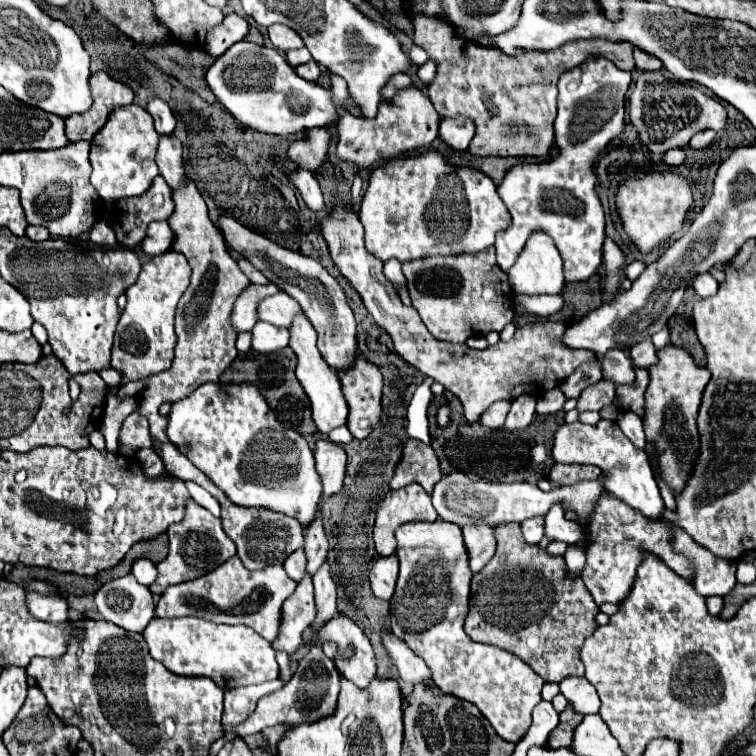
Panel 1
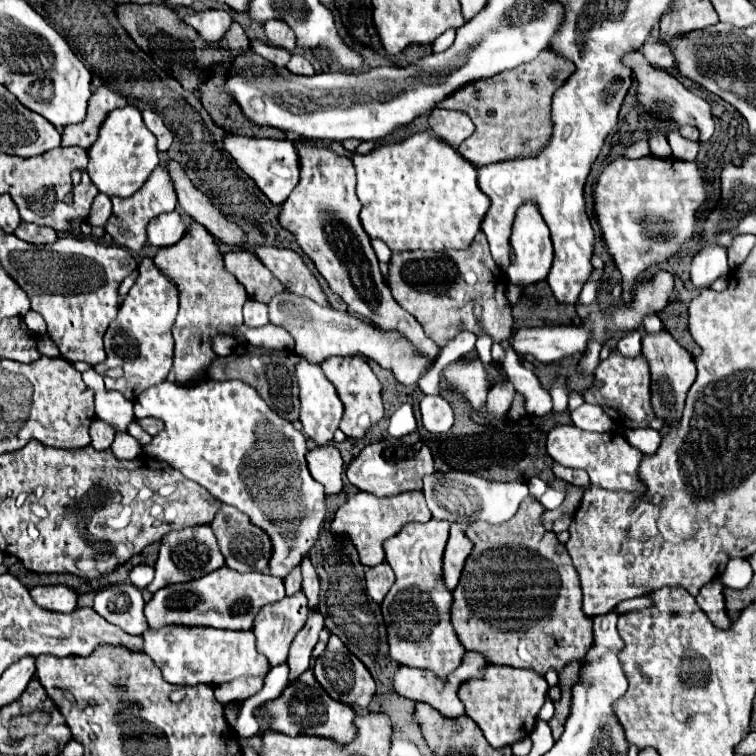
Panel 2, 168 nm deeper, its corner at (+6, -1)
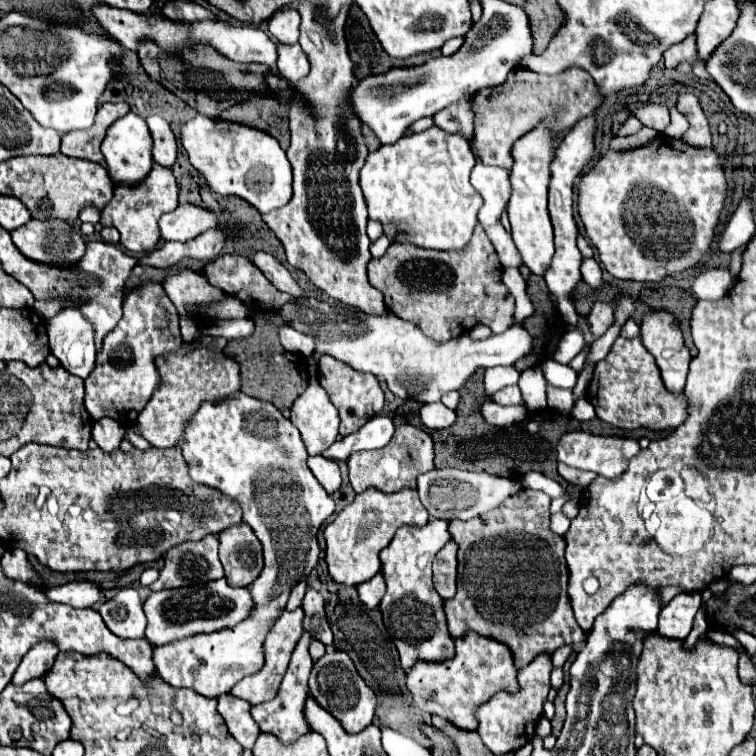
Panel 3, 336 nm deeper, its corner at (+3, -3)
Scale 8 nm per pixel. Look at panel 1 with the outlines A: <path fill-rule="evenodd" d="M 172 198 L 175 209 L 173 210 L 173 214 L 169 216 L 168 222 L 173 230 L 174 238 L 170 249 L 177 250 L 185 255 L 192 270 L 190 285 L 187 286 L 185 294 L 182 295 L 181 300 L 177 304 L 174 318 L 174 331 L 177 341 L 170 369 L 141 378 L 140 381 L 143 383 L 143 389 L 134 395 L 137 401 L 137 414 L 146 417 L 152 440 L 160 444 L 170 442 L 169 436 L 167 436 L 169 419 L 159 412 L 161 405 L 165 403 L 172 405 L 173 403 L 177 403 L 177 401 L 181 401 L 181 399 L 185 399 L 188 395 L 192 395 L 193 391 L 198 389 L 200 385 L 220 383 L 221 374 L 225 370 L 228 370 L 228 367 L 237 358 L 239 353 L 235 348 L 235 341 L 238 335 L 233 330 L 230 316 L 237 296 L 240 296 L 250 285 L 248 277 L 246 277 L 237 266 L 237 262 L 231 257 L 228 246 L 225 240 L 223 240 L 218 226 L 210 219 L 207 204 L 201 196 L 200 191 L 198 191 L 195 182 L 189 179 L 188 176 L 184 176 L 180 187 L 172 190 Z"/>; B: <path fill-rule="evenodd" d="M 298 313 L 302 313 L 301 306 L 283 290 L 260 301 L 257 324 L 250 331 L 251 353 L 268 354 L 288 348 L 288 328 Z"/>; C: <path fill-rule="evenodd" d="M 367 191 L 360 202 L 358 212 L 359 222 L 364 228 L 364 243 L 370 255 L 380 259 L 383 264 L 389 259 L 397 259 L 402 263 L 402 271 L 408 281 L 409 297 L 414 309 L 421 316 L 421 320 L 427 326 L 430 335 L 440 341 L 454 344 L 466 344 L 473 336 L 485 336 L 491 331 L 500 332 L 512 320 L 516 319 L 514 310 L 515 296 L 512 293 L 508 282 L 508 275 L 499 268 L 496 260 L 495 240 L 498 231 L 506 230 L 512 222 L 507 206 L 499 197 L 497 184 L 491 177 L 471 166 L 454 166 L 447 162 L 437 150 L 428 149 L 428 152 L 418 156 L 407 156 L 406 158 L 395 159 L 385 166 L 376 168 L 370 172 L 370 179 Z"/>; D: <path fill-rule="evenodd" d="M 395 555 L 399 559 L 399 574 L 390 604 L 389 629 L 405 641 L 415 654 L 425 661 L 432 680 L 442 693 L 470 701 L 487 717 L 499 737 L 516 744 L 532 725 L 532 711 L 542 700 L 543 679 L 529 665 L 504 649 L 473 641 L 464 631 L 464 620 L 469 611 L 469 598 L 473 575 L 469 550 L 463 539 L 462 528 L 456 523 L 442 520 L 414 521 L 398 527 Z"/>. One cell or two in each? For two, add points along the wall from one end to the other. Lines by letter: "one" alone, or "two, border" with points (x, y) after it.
A: one
B: two, border (258, 321), (263, 320), (287, 328)
C: two, border (493, 246), (475, 254), (429, 256), (408, 260), (402, 264)
D: one

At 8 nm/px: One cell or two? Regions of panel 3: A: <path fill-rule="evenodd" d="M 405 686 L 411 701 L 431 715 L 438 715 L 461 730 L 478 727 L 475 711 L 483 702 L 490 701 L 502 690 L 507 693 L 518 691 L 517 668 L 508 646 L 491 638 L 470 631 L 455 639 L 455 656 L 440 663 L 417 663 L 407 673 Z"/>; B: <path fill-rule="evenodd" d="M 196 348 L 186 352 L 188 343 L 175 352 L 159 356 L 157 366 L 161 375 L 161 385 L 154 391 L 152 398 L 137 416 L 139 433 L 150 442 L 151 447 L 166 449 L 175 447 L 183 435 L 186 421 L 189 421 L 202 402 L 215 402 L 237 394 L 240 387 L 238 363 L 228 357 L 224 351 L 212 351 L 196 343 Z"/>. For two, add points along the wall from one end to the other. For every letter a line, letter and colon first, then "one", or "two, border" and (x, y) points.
A: one
B: one

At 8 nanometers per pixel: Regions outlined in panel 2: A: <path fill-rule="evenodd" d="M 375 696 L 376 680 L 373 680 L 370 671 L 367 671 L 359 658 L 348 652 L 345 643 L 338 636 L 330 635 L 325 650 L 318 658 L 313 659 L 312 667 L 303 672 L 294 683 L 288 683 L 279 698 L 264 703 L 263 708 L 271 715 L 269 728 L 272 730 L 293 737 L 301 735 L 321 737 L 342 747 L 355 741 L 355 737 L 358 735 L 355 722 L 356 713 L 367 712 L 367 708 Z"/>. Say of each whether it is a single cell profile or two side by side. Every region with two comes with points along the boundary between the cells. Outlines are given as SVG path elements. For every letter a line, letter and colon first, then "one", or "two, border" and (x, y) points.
A: two, border (311, 668), (316, 682), (333, 699), (345, 703), (356, 712)

